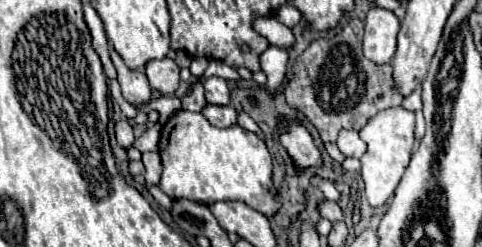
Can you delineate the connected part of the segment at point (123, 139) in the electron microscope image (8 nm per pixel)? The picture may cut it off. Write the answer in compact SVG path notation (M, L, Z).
M121 120L115 123L114 133L117 142L123 146L125 149L129 149L134 143L134 134L132 126L127 120Z

